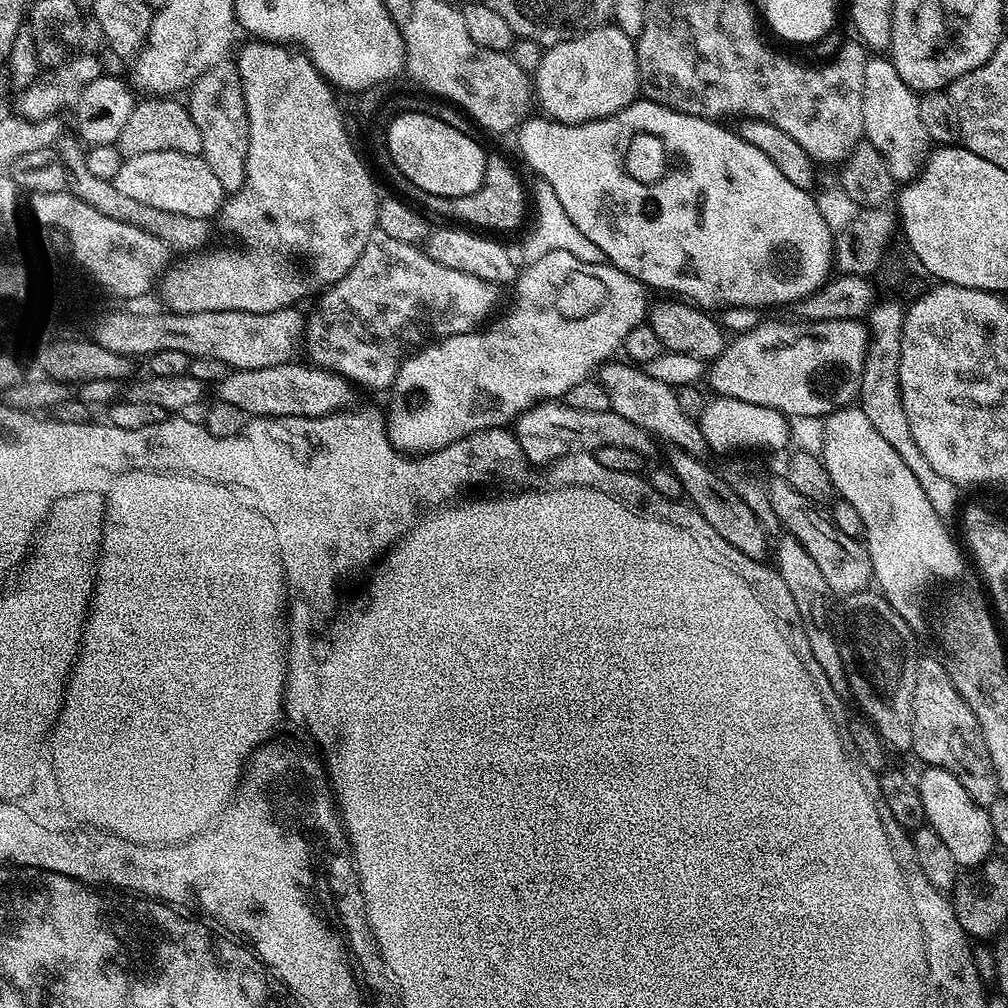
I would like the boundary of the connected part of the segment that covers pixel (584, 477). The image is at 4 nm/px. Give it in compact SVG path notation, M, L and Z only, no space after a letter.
M572 450L563 454L558 461L551 465L550 471L552 471L552 482L555 487L596 489L600 493L610 494L611 497L633 510L648 508L652 514L668 516L670 520L678 522L682 526L694 528L694 530L696 530L696 520L703 520L704 518L687 501L668 499L655 492L654 488L650 486L647 477L644 477L641 473L617 473L615 470L609 470L606 466L599 465L596 456L588 450Z

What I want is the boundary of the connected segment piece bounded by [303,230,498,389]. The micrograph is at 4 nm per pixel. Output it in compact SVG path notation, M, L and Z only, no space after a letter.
M377 230L373 232L370 242L366 242L366 250L362 250L358 262L350 266L348 273L337 284L327 285L321 292L324 293L316 309L306 316L303 347L306 352L308 348L307 359L317 368L336 372L361 389L391 389L401 364L409 354L433 341L477 331L496 308L498 288L490 282L482 282L482 278L474 278L474 274L462 274L462 270L438 266L438 262L434 262L423 247L398 242L390 238L390 234Z

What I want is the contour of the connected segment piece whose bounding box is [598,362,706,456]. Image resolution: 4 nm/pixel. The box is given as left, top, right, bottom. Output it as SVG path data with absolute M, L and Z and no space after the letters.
M630 362L616 363L605 363L598 372L598 381L606 390L612 411L622 414L622 418L630 418L634 426L642 426L653 437L661 441L664 439L665 445L686 450L692 456L700 456L706 448L702 430L693 417L691 420L684 413L684 408L676 397L679 396L677 389L666 386L666 382L658 382L658 378L650 378L643 367Z

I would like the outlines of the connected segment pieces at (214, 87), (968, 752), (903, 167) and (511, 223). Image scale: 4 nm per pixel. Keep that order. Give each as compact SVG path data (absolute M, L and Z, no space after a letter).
M227 60L212 67L196 80L188 95L189 112L203 136L202 158L217 175L225 193L233 194L244 185L245 162L249 152L248 111L235 63Z
M921 655L916 662L914 683L911 685L911 689L911 751L916 752L917 758L922 762L921 765L950 770L950 774L954 774L954 778L958 778L958 782L962 782L962 786L966 786L966 794L970 794L970 798L974 798L974 802L985 806L992 804L1000 795L1000 787L998 786L998 774L994 774L994 762L990 762L990 750L986 750L984 731L982 726L978 726L978 718L974 718L974 710L970 710L966 698L962 698L962 694L958 694L958 690L954 690L954 682L950 682L943 663L937 657L935 660L932 656Z
M874 56L868 60L866 70L863 71L864 136L883 156L895 181L902 184L919 176L932 148L920 118L918 99L919 95L899 77L891 59Z
M494 154L488 156L488 161L486 162L486 174L482 178L482 186L478 186L478 190L474 190L474 194L466 194L465 196L435 196L426 190L417 188L415 189L414 195L416 195L417 200L415 200L415 203L417 205L425 204L425 206L420 206L427 209L429 213L437 212L440 216L449 216L449 218L452 219L449 221L455 222L457 225L471 226L476 230L487 230L492 234L500 234L496 232L512 232L524 220L524 196L526 200L526 184L524 186L523 182L520 181L519 174L512 169L511 162L504 156L494 156Z

